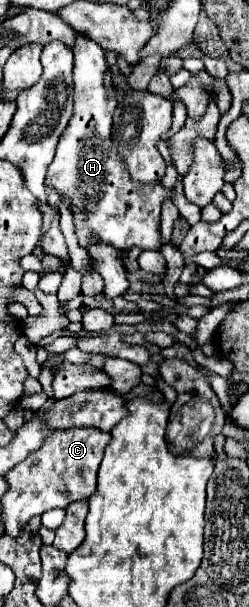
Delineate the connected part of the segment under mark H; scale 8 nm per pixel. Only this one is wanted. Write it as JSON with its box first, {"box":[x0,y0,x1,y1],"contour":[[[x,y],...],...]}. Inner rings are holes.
{"box":[44,35,174,251],"contour":[[[80,35],[74,47],[74,113],[72,119],[60,137],[56,147],[54,161],[48,167],[48,175],[44,185],[58,191],[58,195],[66,195],[72,203],[72,217],[74,229],[78,237],[78,245],[88,249],[88,237],[98,239],[100,243],[112,245],[118,251],[128,251],[132,247],[140,249],[160,249],[160,209],[166,199],[174,197],[174,187],[166,189],[162,183],[136,183],[130,179],[124,159],[120,157],[118,149],[112,143],[112,115],[118,105],[116,89],[106,85],[104,81],[106,63],[104,63],[104,49],[96,45],[96,41],[86,39]]]}

